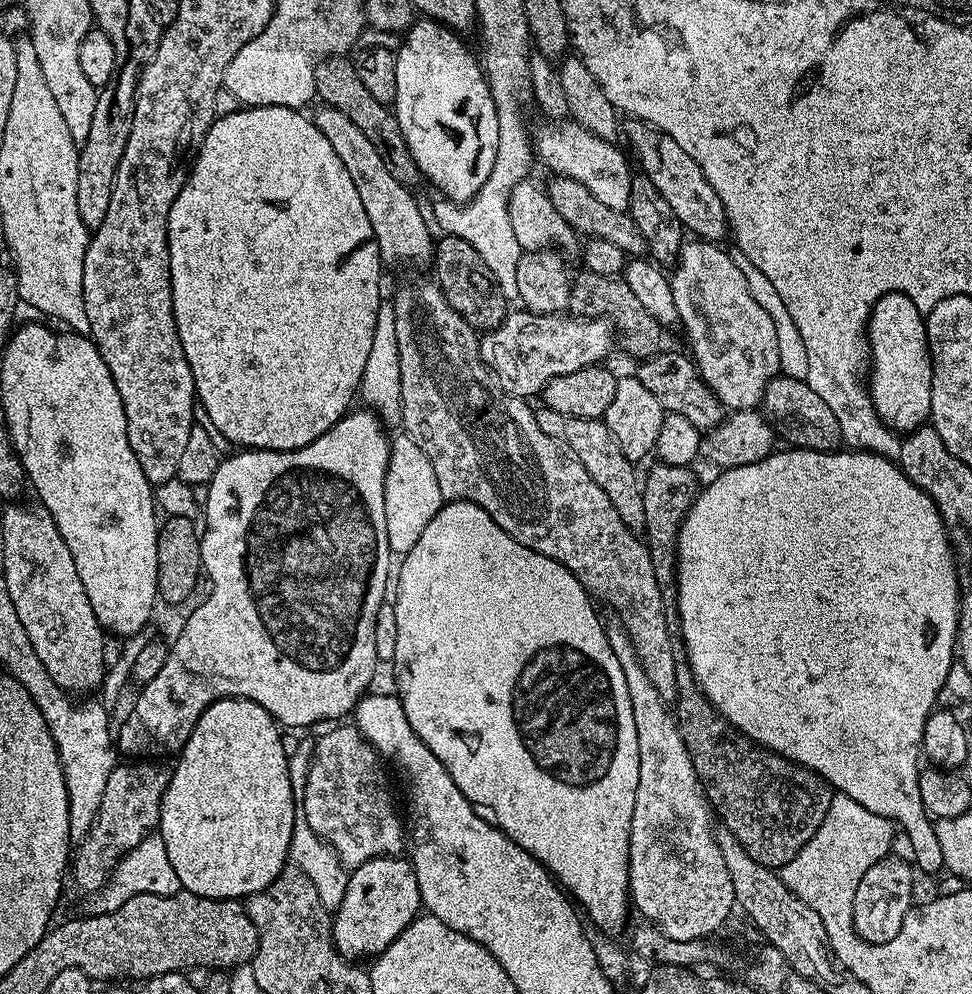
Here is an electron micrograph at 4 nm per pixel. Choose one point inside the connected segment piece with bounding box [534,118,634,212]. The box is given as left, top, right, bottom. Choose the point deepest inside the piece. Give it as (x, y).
(572, 151)

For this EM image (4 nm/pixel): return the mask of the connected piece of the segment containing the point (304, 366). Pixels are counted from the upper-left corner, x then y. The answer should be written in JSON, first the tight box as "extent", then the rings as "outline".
{"extent":[168,107,382,452],"outline":[[[241,107],[241,112],[228,112],[217,115],[208,127],[208,133],[198,145],[195,153],[196,165],[192,168],[192,173],[187,173],[186,179],[180,186],[180,199],[176,202],[176,207],[172,217],[168,219],[168,247],[172,261],[170,262],[170,278],[172,279],[172,313],[174,322],[178,330],[178,338],[182,342],[182,350],[186,354],[186,362],[190,362],[190,370],[196,379],[196,399],[206,406],[207,413],[210,414],[211,421],[218,430],[222,432],[232,446],[239,446],[244,450],[263,450],[265,452],[293,452],[310,442],[314,442],[326,430],[330,430],[339,422],[340,417],[345,415],[344,404],[348,404],[348,392],[352,392],[352,384],[356,384],[356,376],[360,376],[360,368],[364,368],[364,356],[368,356],[368,344],[372,344],[374,336],[374,326],[378,322],[378,310],[382,303],[380,297],[380,268],[382,261],[380,258],[380,247],[376,241],[374,230],[370,226],[370,218],[366,218],[366,206],[362,206],[362,198],[358,198],[358,190],[346,170],[342,166],[342,158],[334,154],[334,146],[326,142],[326,134],[318,130],[318,126],[311,119],[308,120],[303,115],[303,111],[294,108],[275,107]]]}

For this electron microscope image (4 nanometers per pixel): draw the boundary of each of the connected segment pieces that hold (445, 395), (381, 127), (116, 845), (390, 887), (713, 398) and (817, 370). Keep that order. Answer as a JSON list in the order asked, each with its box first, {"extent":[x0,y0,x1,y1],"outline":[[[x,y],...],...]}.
[{"extent":[390,280,678,701],"outline":[[[429,280],[402,285],[397,290],[396,297],[391,297],[390,300],[394,306],[394,327],[398,333],[398,366],[402,372],[402,414],[400,418],[403,431],[412,436],[414,442],[418,442],[418,446],[422,446],[422,454],[426,454],[426,458],[430,458],[430,466],[434,466],[434,478],[438,478],[438,490],[442,490],[445,501],[469,500],[472,504],[482,506],[482,510],[486,510],[486,514],[490,514],[490,518],[494,518],[494,522],[498,522],[498,526],[502,526],[502,530],[506,530],[506,534],[510,534],[510,538],[514,538],[519,544],[538,554],[546,554],[546,558],[554,558],[554,562],[566,566],[566,570],[570,570],[570,574],[574,574],[574,578],[578,578],[578,582],[582,582],[582,586],[589,596],[597,601],[605,600],[616,611],[613,612],[615,619],[619,620],[620,625],[630,634],[634,650],[642,662],[642,670],[646,670],[650,682],[654,682],[654,690],[658,690],[658,694],[662,694],[664,700],[675,701],[678,690],[676,681],[678,657],[676,657],[675,650],[672,649],[674,640],[668,634],[662,594],[658,590],[658,578],[654,578],[654,562],[650,562],[647,543],[637,533],[629,530],[622,522],[622,518],[618,518],[618,510],[614,510],[614,502],[610,502],[610,498],[606,498],[606,490],[602,490],[602,486],[598,486],[598,482],[594,482],[594,478],[590,478],[586,466],[582,466],[582,462],[578,462],[578,458],[573,456],[564,445],[554,438],[542,434],[536,421],[533,405],[528,405],[531,403],[527,399],[512,396],[500,387],[497,377],[489,371],[480,357],[481,337],[477,330],[469,326],[461,314],[450,306],[440,285]]]},{"extent":[316,56,422,189],"outline":[[[331,56],[316,68],[316,95],[329,108],[342,110],[370,142],[374,142],[374,150],[382,154],[382,162],[402,182],[402,186],[415,189],[416,183],[421,183],[422,177],[414,158],[410,154],[410,146],[406,146],[406,138],[402,134],[402,126],[398,126],[398,118],[395,111],[389,105],[378,102],[369,90],[366,90],[357,72],[357,65],[344,56]]]},{"extent":[79,758,172,859],"outline":[[[136,758],[131,762],[117,763],[110,778],[106,778],[106,790],[92,828],[79,843],[80,853],[88,854],[88,858],[122,859],[127,852],[134,850],[134,846],[138,846],[138,842],[159,829],[162,798],[172,777],[172,768],[164,764],[167,763],[156,758]]]},{"extent":[332,855,421,961],"outline":[[[397,855],[362,862],[351,869],[346,894],[334,909],[332,942],[349,961],[359,961],[359,956],[375,958],[403,934],[421,908],[418,878],[407,859]]]},{"extent":[635,350,725,434],"outline":[[[664,350],[651,356],[649,360],[639,361],[638,367],[640,369],[635,369],[635,377],[640,380],[642,386],[646,386],[646,390],[650,390],[650,394],[658,400],[665,413],[682,414],[682,418],[687,418],[702,434],[712,432],[725,422],[725,407],[700,376],[695,363],[687,355],[684,357],[680,352]]]},{"extent":[794,322,901,462],"outline":[[[794,322],[801,335],[803,345],[806,346],[807,353],[807,380],[810,390],[830,406],[834,418],[838,418],[841,441],[849,449],[858,452],[873,452],[879,456],[885,456],[887,460],[896,462],[900,458],[901,437],[888,428],[880,417],[877,416],[869,389],[866,387],[866,376],[860,373],[860,368],[867,369],[870,364],[870,356],[862,356],[862,339],[852,340],[852,338],[842,338],[842,322]]]}]

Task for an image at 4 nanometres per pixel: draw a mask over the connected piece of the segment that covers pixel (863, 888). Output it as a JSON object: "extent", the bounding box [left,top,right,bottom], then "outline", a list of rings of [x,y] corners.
{"extent":[854,854,915,945],"outline":[[[893,854],[884,856],[866,871],[854,898],[854,928],[864,941],[872,945],[888,942],[898,934],[901,924],[910,914],[915,871],[911,863]]]}

